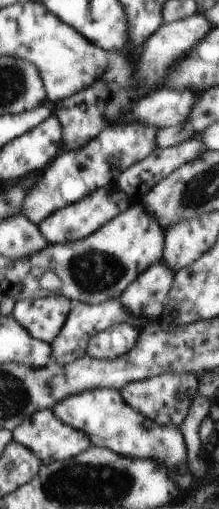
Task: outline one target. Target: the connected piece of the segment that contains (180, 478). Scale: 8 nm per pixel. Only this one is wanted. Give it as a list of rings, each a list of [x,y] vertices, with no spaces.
[[[109,388],[87,390],[77,396],[66,398],[51,408],[51,411],[67,425],[86,434],[90,438],[91,446],[110,449],[120,456],[151,460],[161,464],[181,489],[195,485],[187,461],[186,442],[182,430],[176,426],[159,425],[151,421],[127,403],[118,390]]]

